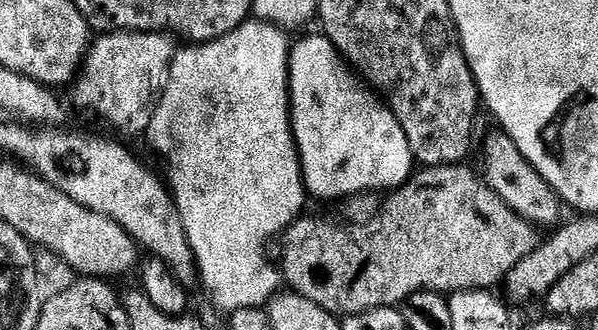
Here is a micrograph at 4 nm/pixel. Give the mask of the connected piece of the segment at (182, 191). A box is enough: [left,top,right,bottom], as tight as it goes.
[145,18,303,314]

